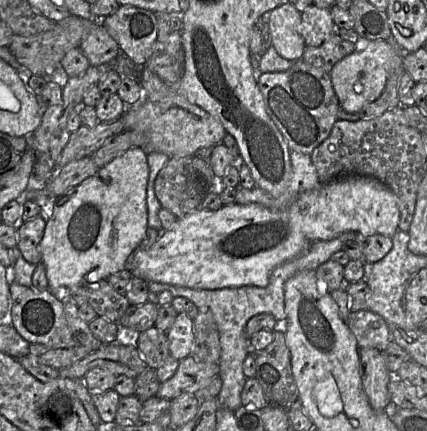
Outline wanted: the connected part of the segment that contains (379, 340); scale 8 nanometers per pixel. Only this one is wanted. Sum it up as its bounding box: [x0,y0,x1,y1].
[346,309,394,351]

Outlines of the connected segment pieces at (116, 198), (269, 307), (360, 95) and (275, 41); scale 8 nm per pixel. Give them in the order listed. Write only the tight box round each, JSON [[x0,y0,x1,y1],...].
[[40,147,148,289],[148,232,356,411],[330,40,393,113],[270,1,306,62]]

